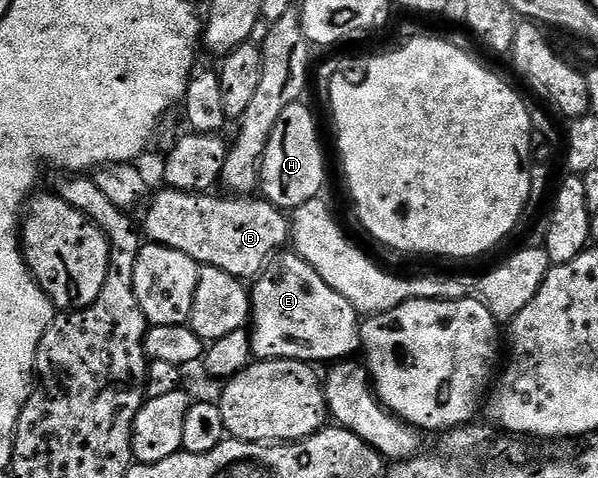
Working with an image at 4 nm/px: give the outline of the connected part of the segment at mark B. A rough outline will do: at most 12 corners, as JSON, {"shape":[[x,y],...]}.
{"shape":[[162,189],[141,231],[254,280],[291,224],[262,197]]}

